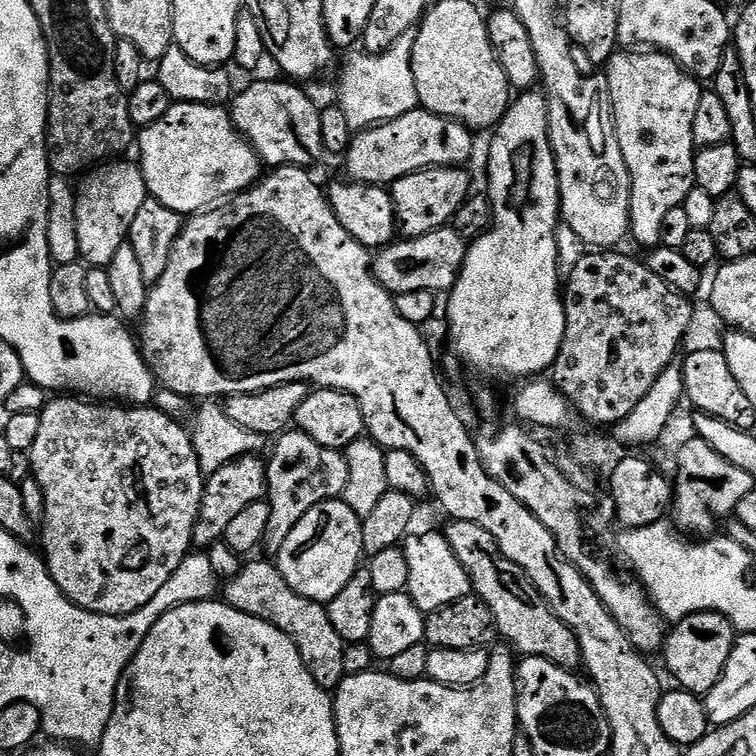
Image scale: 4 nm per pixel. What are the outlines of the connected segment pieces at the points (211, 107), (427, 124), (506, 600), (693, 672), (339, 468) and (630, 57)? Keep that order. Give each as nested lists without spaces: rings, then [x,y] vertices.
[[[173,103],[172,108],[166,110],[162,118],[158,118],[158,122],[154,122],[149,128],[139,129],[138,148],[139,144],[138,163],[144,171],[149,197],[181,214],[195,214],[211,209],[240,192],[247,192],[262,176],[260,157],[233,126],[229,109],[218,104]]]
[[[418,106],[410,114],[402,114],[402,118],[357,131],[346,153],[347,175],[358,184],[391,186],[398,178],[421,172],[424,168],[464,166],[472,156],[472,136],[473,129],[465,124],[425,112]]]
[[[449,519],[447,523],[442,528],[444,537],[450,542],[450,550],[454,550],[458,562],[462,562],[473,593],[488,607],[499,639],[501,636],[504,639],[501,641],[515,649],[521,657],[537,656],[554,662],[560,668],[579,669],[582,661],[578,638],[556,617],[529,576],[500,553],[494,534],[482,530],[482,526],[474,522]]]
[[[695,612],[671,625],[662,649],[664,664],[683,691],[695,692],[703,698],[708,695],[714,682],[722,678],[722,670],[726,670],[726,662],[730,662],[737,635],[736,629],[722,614]]]
[[[299,430],[280,433],[271,445],[271,452],[272,457],[267,457],[266,460],[268,469],[266,503],[270,510],[270,521],[267,522],[266,534],[263,535],[261,547],[263,551],[266,550],[269,553],[266,553],[267,555],[275,556],[280,552],[290,530],[297,525],[306,511],[312,509],[318,502],[343,497],[344,491],[348,487],[348,466],[345,453],[341,449],[322,446],[319,442],[314,442],[314,438],[310,438],[310,434]]]
[[[620,50],[609,58],[606,65],[606,75],[608,77],[608,89],[612,99],[612,115],[616,121],[616,133],[618,134],[618,146],[622,146],[622,158],[628,167],[630,182],[632,183],[632,193],[630,194],[630,236],[636,239],[644,247],[644,250],[651,250],[660,244],[662,238],[662,221],[666,219],[666,214],[670,210],[681,207],[684,199],[690,194],[690,190],[696,187],[694,178],[694,162],[698,151],[694,142],[694,113],[698,110],[700,93],[702,91],[701,81],[691,76],[680,67],[679,62],[673,56],[667,56],[665,52],[655,50]]]

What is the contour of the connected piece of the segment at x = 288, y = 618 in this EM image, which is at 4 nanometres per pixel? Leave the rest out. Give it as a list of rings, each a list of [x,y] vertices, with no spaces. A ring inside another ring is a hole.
[[[256,560],[253,564],[245,563],[239,574],[227,581],[222,588],[223,599],[232,608],[242,610],[242,614],[250,614],[254,618],[262,618],[270,622],[278,630],[282,630],[292,639],[294,646],[302,654],[314,682],[325,690],[334,690],[343,682],[344,640],[330,623],[330,614],[325,605],[317,600],[306,598],[295,592],[282,578],[275,563]]]

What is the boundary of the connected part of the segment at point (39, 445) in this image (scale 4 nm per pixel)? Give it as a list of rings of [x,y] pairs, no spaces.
[[[60,394],[55,398],[49,399],[44,408],[38,413],[40,421],[38,422],[38,438],[34,438],[34,446],[30,453],[32,459],[31,475],[38,482],[38,486],[42,486],[42,498],[44,499],[44,514],[42,523],[38,528],[38,540],[44,543],[44,552],[42,551],[42,559],[48,566],[48,572],[54,578],[54,582],[64,592],[64,597],[73,600],[75,604],[86,609],[88,612],[97,612],[98,614],[106,614],[107,616],[125,616],[131,612],[136,612],[142,606],[146,606],[146,602],[150,602],[150,598],[154,598],[154,594],[158,594],[158,590],[162,590],[162,585],[166,583],[166,578],[170,578],[174,574],[174,570],[178,570],[178,566],[188,557],[188,553],[193,551],[192,535],[194,534],[194,526],[198,518],[198,510],[202,502],[202,494],[204,493],[204,482],[206,475],[199,466],[199,459],[196,457],[195,446],[192,444],[192,437],[187,427],[183,428],[173,417],[168,416],[164,412],[160,412],[155,406],[113,406],[108,402],[89,402],[84,398],[77,398],[72,394]]]

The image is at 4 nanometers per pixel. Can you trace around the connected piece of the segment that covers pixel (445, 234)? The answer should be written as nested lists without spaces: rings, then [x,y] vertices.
[[[445,226],[430,234],[397,239],[379,249],[372,261],[372,275],[393,297],[410,294],[410,290],[448,294],[456,285],[467,252],[466,241],[451,226]]]

